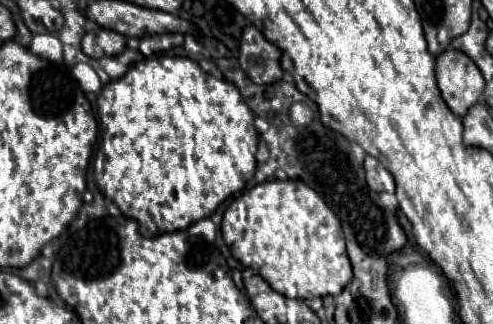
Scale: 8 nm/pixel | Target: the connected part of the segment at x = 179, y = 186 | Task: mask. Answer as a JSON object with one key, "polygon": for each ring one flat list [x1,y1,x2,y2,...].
{"polygon":[[162,55,162,57,156,57,156,59,138,61,136,65,132,65,128,69,128,73,122,79,114,79,114,81,110,81,108,85,104,85,100,89,100,93,98,93,98,116,100,133,102,133,102,145,93,162,95,182,103,195,110,197,126,217,136,219,140,223,140,233,144,237,154,237,154,235,160,235,160,233,166,233,166,231,188,229,192,223,196,223,204,217,210,217,224,199,228,199,230,195,242,191,244,185,254,177,254,171,256,171,254,153,256,153,260,135,254,127,252,109,248,107,248,103,244,101,244,97,240,95,240,91,234,83,230,83,226,79,216,79,212,73,204,71,190,57]]}

